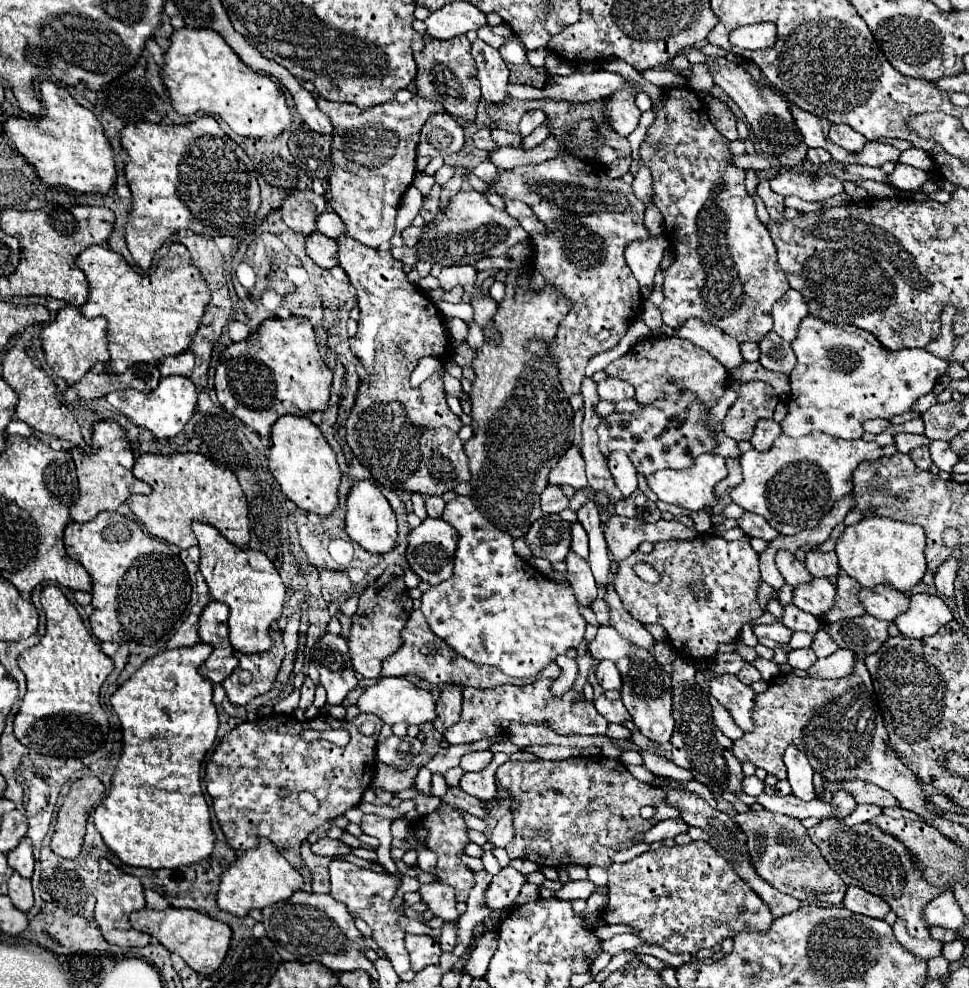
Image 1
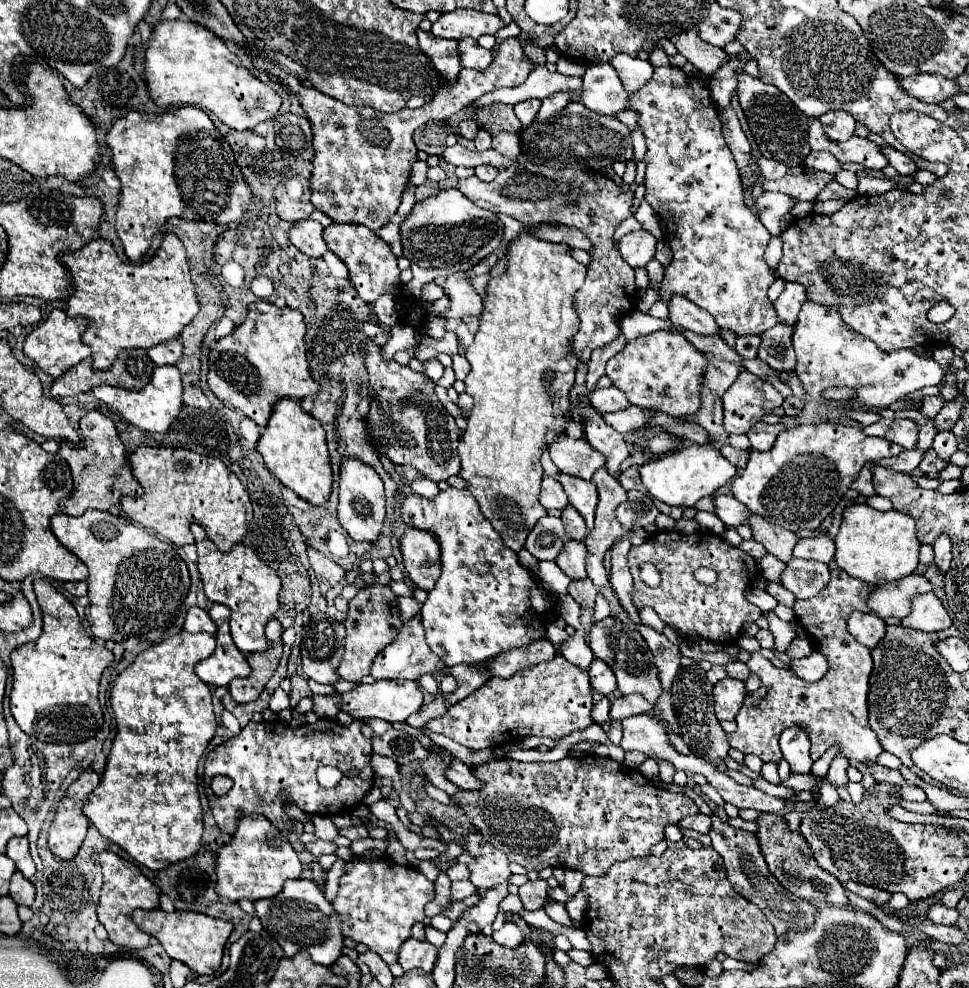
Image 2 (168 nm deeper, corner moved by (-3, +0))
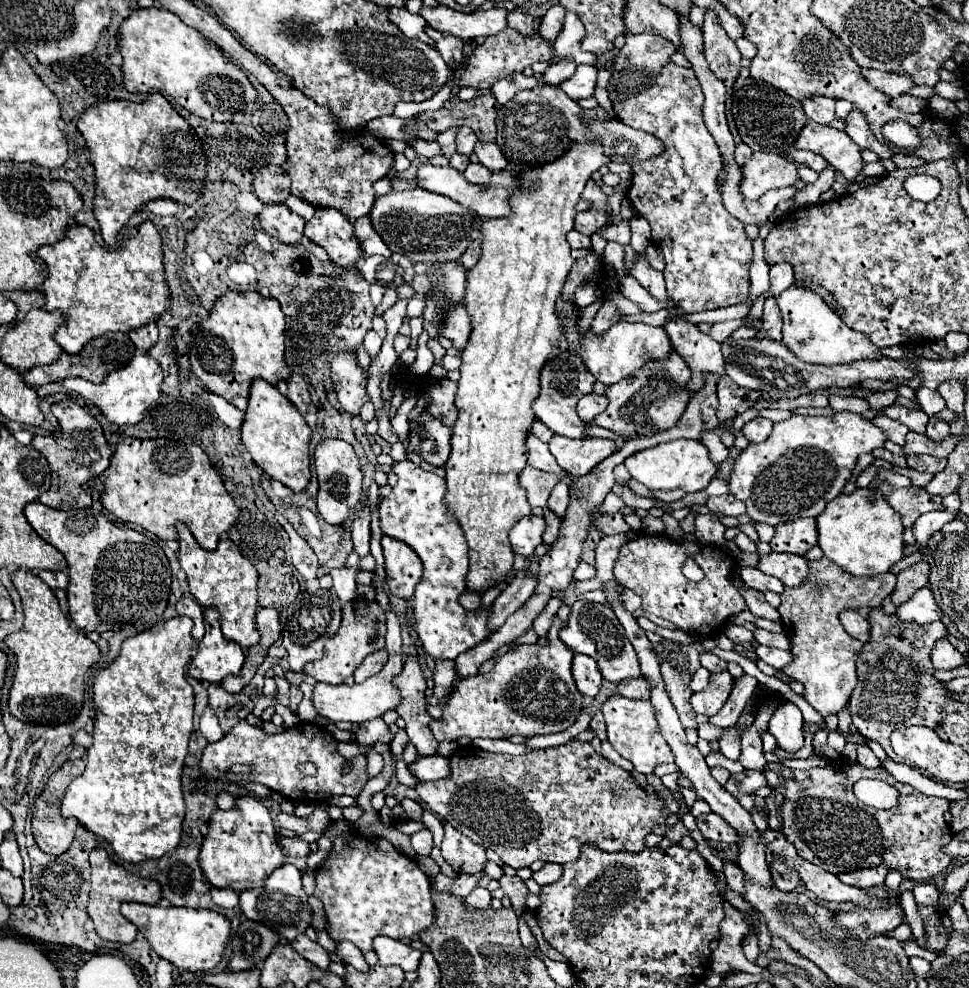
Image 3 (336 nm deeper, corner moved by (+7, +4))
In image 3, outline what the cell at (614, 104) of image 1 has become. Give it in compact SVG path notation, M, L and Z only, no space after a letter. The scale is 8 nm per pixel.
M577 66L575 74L569 80L565 80L561 84L561 88L571 100L579 100L579 98L593 96L595 84L597 84L597 68L595 66Z

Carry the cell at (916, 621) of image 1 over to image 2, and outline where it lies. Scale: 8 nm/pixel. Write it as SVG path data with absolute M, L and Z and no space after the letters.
M933 592L913 598L913 610L909 616L903 618L903 626L921 632L939 632L949 628L951 624L953 624L951 616L947 614L941 600Z

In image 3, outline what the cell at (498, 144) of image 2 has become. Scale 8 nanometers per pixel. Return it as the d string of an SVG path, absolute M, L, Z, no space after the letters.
M477 142L475 154L477 154L479 162L485 168L489 168L491 172L505 170L505 166L507 166L507 160L503 158L503 154L501 154L499 146L495 146L495 142Z

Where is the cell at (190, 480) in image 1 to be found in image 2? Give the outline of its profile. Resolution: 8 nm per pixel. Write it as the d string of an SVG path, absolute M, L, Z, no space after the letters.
M141 446L129 456L129 464L133 470L133 476L139 480L143 486L145 494L143 496L125 496L121 498L121 508L123 512L139 522L141 526L161 534L163 538L171 540L177 546L191 544L191 530L189 526L193 522L201 524L207 532L207 536L217 544L221 552L229 552L235 544L239 544L249 528L249 522L253 518L253 506L247 494L247 488L241 484L241 480L219 460L211 456L201 456L185 448L149 448Z

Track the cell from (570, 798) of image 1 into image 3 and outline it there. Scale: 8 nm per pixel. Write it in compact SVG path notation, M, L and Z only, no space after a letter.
M571 740L569 744L529 750L521 756L493 754L475 746L459 746L449 756L451 774L435 782L419 782L417 794L437 812L447 824L455 826L461 834L471 838L483 848L491 848L511 868L529 866L533 860L543 862L575 862L583 842L597 844L601 850L629 850L639 852L645 848L645 836L653 826L665 824L665 804L657 794L647 794L635 784L633 776L623 768L611 764L593 750L589 742Z

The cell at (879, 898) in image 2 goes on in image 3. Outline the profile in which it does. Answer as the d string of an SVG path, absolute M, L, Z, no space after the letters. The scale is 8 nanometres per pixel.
M879 864L879 866L873 866L873 868L859 868L859 870L853 870L853 872L839 874L839 880L843 884L849 884L849 886L871 888L871 886L881 886L885 882L887 872L889 872L889 868Z

